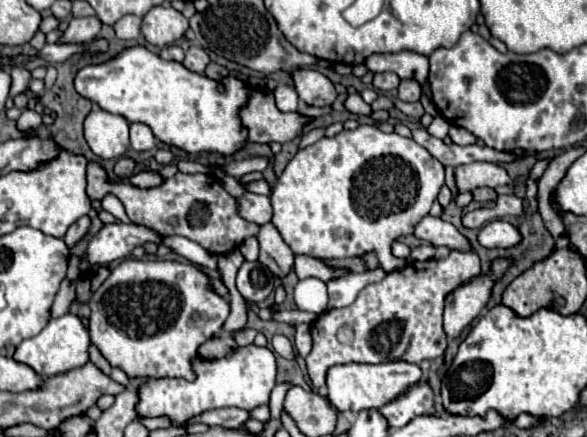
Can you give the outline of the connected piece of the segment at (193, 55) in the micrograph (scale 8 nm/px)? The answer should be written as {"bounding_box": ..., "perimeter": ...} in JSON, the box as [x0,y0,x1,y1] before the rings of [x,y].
{"bounding_box":[182,45,210,73],"perimeter":[[[190,45],[190,49],[186,51],[186,59],[182,61],[182,65],[186,69],[196,71],[196,73],[202,73],[208,63],[210,63],[210,57],[206,55],[206,51],[202,47],[196,47],[196,45]]]}

